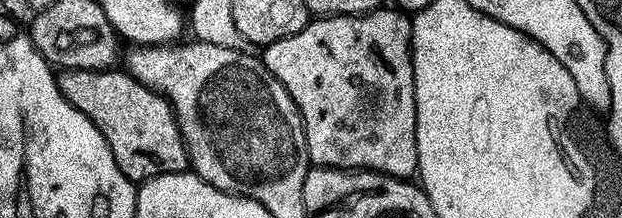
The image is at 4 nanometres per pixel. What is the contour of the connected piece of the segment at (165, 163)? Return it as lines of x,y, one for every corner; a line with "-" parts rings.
120,68
66,69
56,74
59,91
87,119
99,127
107,147
115,155
115,163
123,175
134,183
148,181
160,173
184,173
190,168
189,152
181,138
177,117
166,97
148,89

